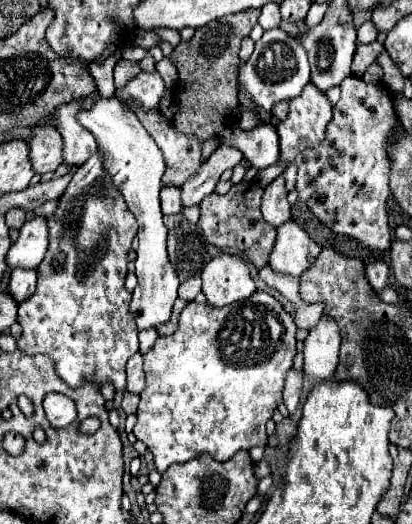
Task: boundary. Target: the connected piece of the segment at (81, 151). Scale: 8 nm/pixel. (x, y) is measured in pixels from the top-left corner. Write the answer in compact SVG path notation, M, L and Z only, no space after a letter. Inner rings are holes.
M74 100L72 104L64 104L58 110L58 132L64 140L64 164L80 168L80 164L88 162L88 156L96 152L94 136L78 124L76 112L82 108L82 102Z

